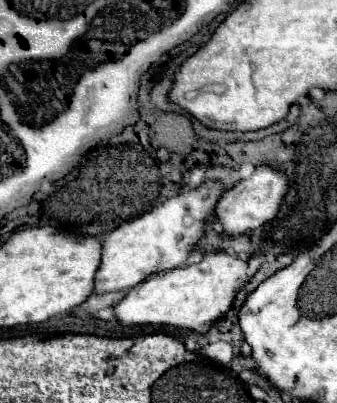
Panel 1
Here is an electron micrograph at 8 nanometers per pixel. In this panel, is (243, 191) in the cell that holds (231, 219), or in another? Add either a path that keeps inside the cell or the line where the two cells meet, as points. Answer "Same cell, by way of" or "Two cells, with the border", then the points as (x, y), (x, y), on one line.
Same cell, by way of (238, 206)

